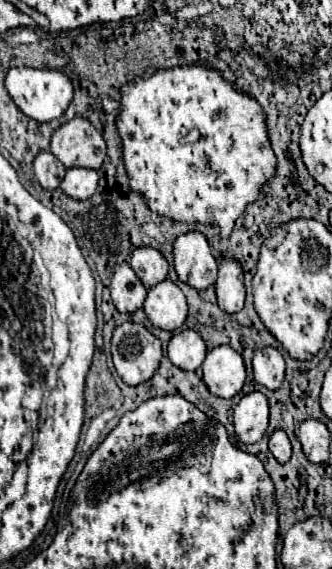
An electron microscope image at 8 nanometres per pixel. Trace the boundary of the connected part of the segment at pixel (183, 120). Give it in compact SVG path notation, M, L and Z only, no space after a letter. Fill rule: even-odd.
M201 65L157 71L149 79L137 77L121 93L117 129L123 139L123 159L131 189L141 193L149 209L159 215L189 223L215 223L221 227L221 237L229 237L235 219L247 203L261 197L263 183L275 171L275 153L267 139L265 115L259 103L241 93L233 83L227 83L221 73ZM193 129L199 131L199 139L187 141Z

